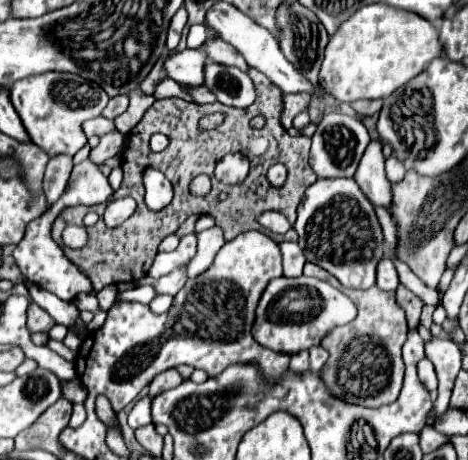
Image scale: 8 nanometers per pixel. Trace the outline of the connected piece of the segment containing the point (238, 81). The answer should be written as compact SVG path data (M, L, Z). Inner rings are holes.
M206 61L204 87L208 87L220 103L232 107L248 107L256 99L250 77L238 67L228 67L222 63Z

